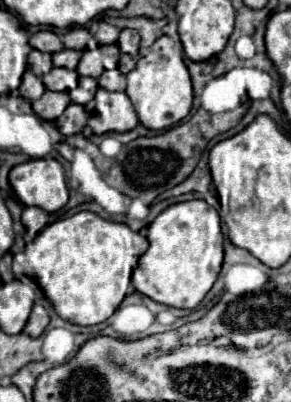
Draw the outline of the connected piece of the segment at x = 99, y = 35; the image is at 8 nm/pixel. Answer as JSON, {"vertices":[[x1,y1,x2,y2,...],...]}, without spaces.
{"vertices":[[100,22,100,28,98,28,98,32,96,32,96,40,100,42,100,44,116,44,116,40,118,40,118,34,120,34,120,30,116,28,116,26,112,26,112,24,108,24,108,22]]}

